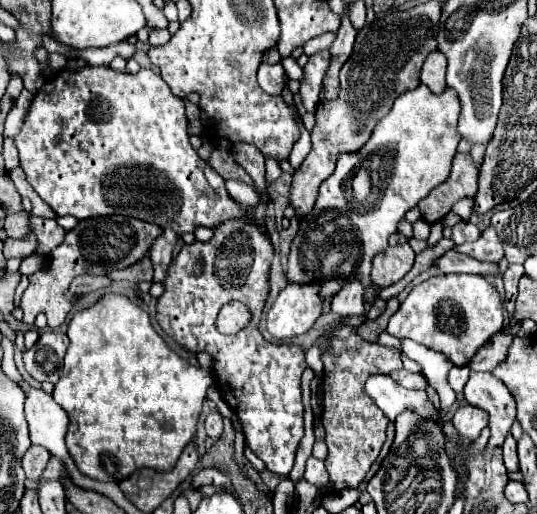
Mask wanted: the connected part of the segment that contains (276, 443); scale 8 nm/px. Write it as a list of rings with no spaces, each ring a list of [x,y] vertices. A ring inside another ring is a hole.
[[[259,203],[253,209],[255,221],[225,221],[215,229],[215,237],[207,243],[195,241],[193,245],[183,245],[175,255],[167,269],[167,277],[163,279],[163,293],[157,299],[157,323],[161,329],[183,349],[189,353],[209,353],[213,359],[215,387],[223,401],[233,409],[237,419],[243,425],[245,445],[265,463],[265,467],[277,475],[289,475],[295,461],[297,445],[303,437],[303,401],[301,401],[301,375],[305,369],[305,349],[293,343],[269,343],[259,333],[259,319],[269,295],[269,269],[273,261],[273,245],[263,231],[263,215],[265,203]],[[229,301],[245,303],[253,319],[251,323],[235,333],[221,335],[215,327],[215,319],[219,309]]]

